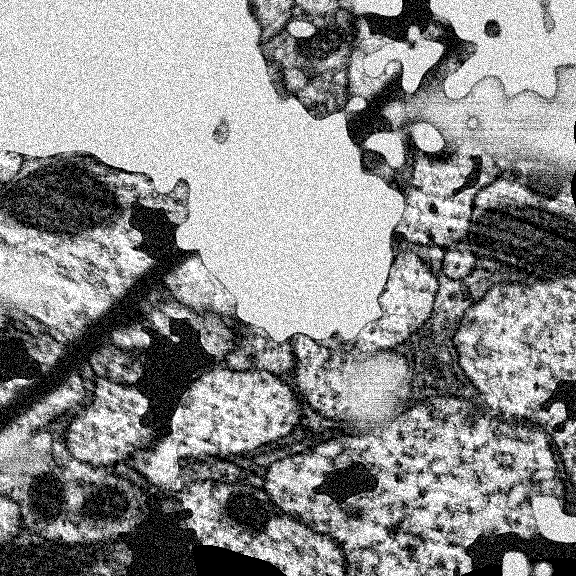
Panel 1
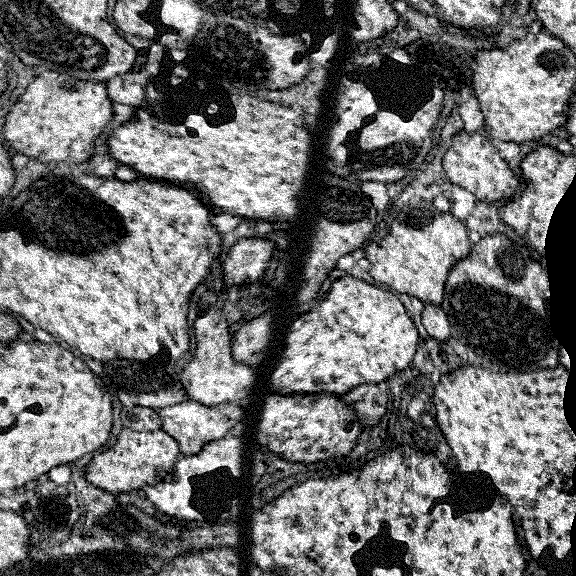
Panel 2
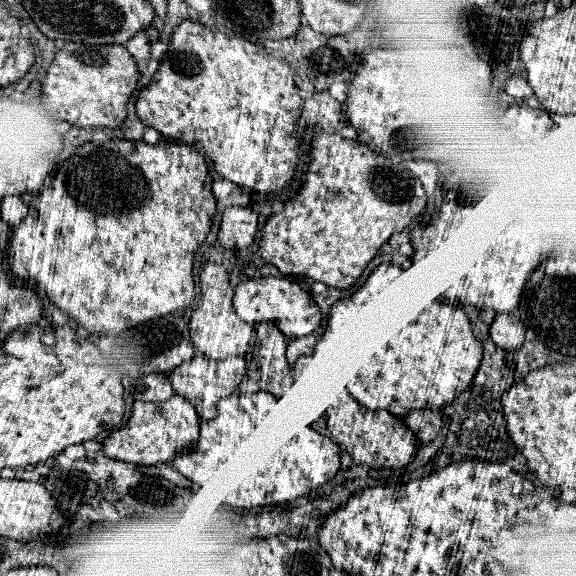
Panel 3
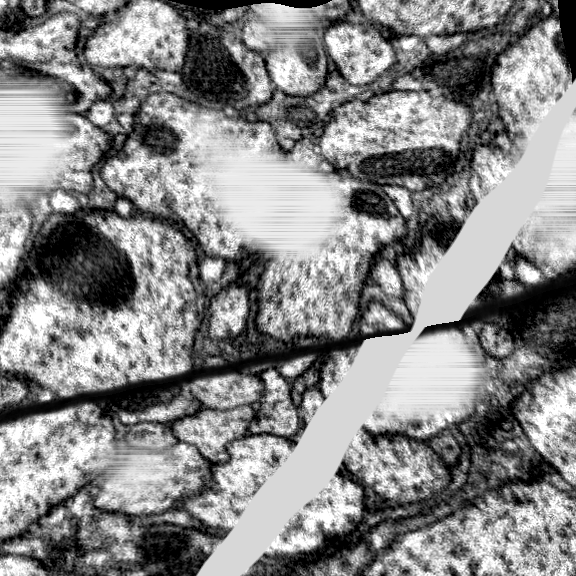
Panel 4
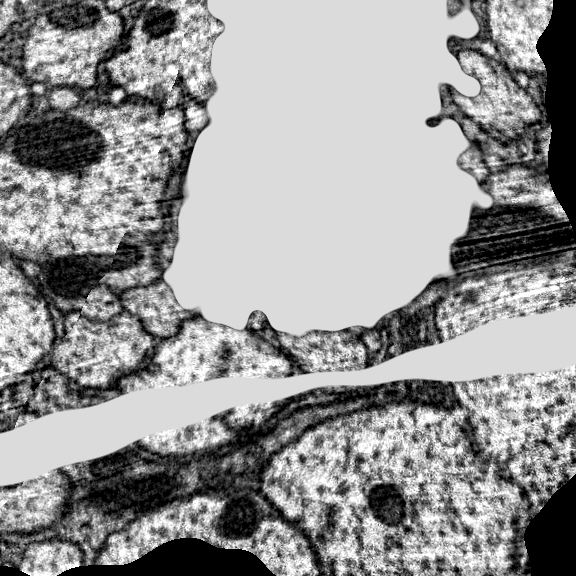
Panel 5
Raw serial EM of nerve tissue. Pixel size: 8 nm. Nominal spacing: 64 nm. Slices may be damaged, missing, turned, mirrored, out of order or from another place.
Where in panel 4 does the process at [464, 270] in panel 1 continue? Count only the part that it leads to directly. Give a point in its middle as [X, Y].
[496, 341]

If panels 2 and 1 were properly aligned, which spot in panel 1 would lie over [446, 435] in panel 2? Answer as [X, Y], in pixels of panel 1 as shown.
[474, 375]

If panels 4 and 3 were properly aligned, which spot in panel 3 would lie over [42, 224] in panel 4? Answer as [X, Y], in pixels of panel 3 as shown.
[79, 153]

